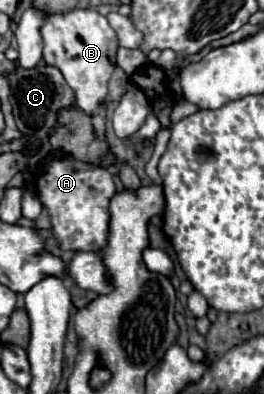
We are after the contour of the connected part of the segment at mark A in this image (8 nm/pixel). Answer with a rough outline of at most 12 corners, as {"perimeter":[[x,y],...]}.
{"perimeter":[[72,156],[36,174],[62,250],[108,238],[112,174]]}

